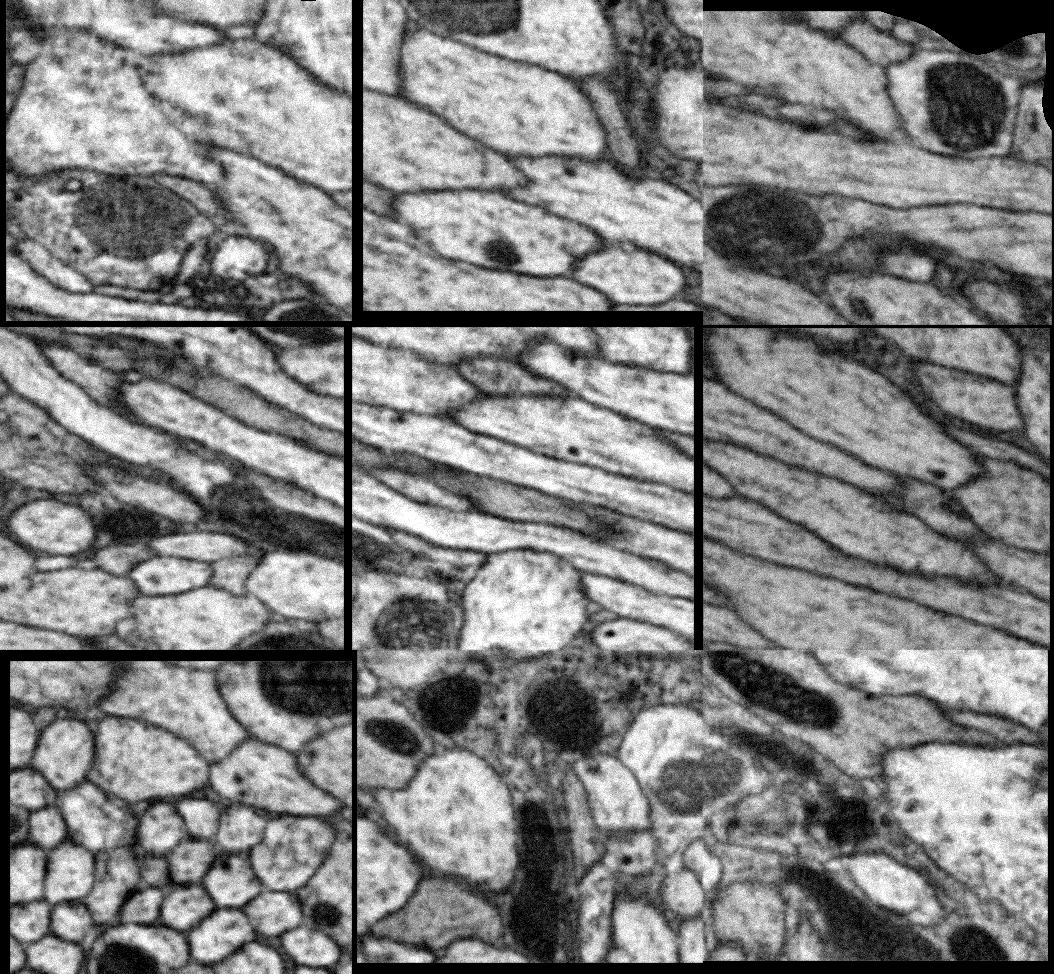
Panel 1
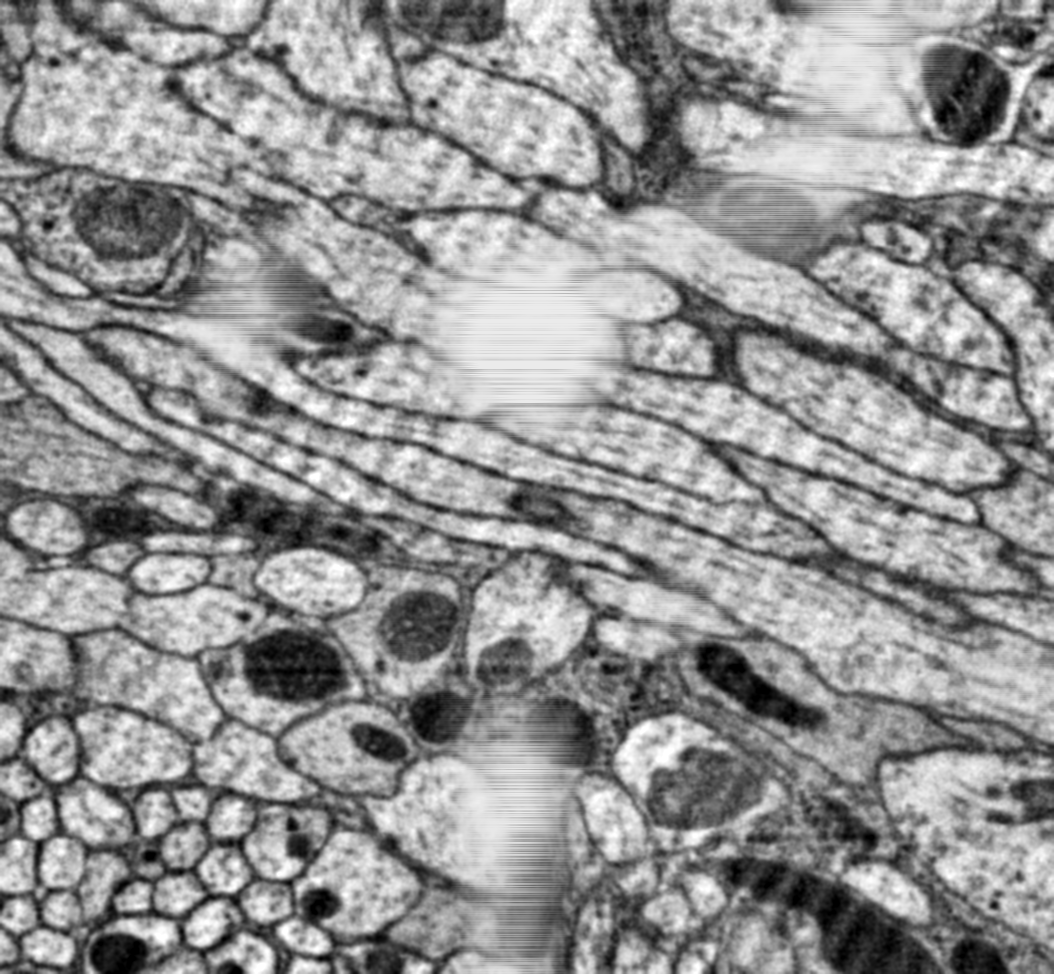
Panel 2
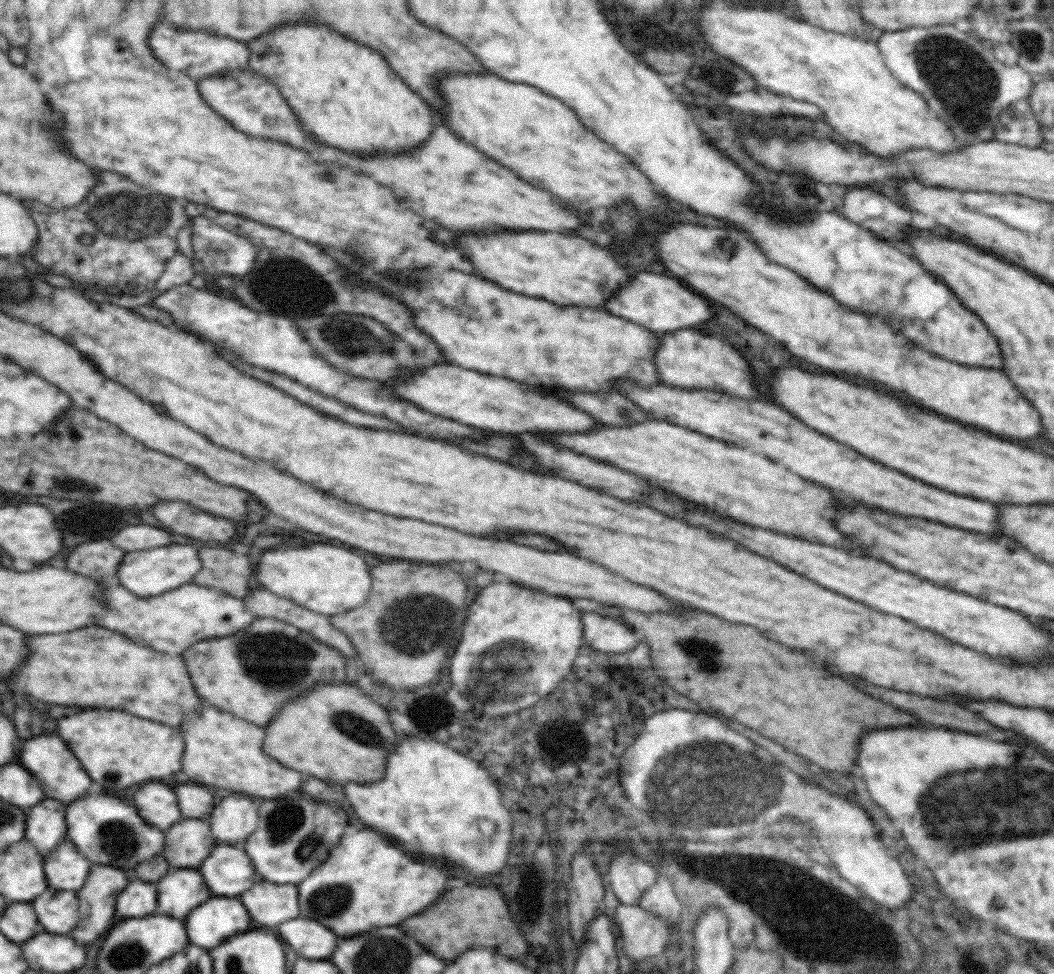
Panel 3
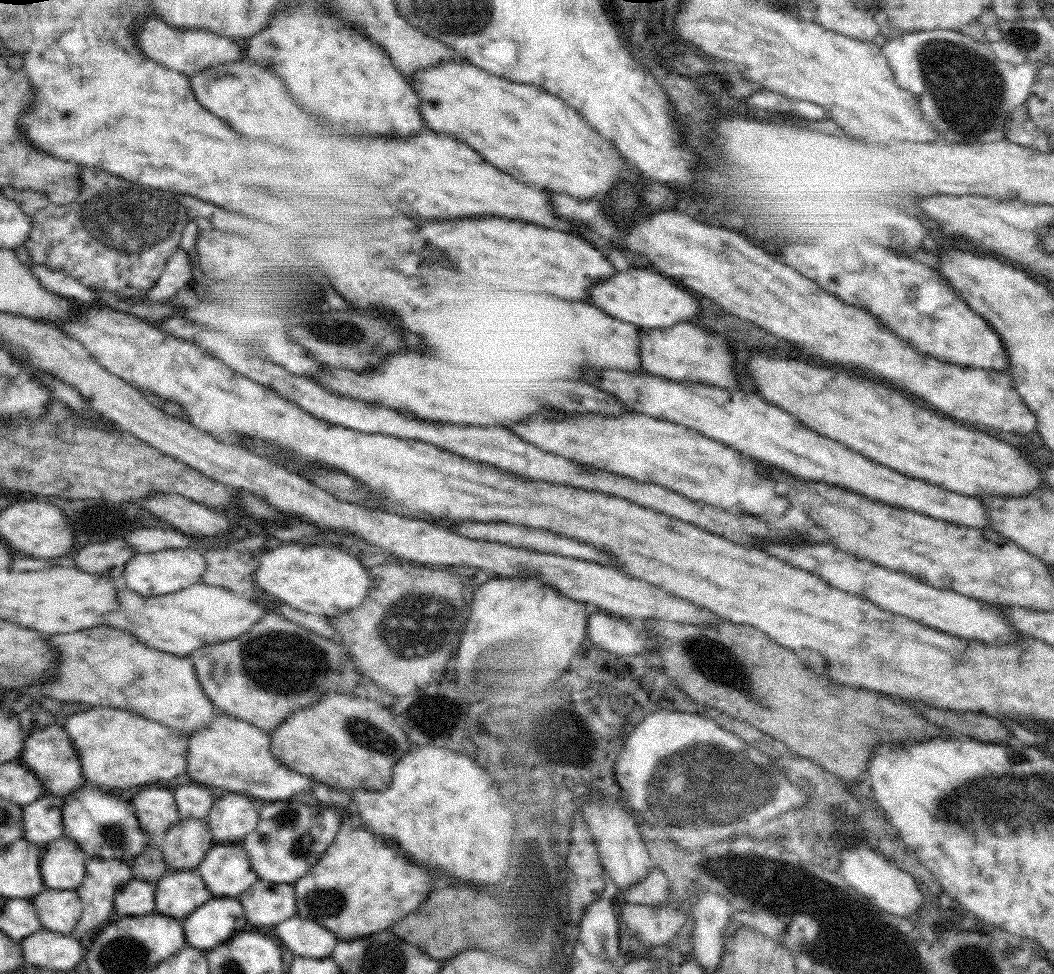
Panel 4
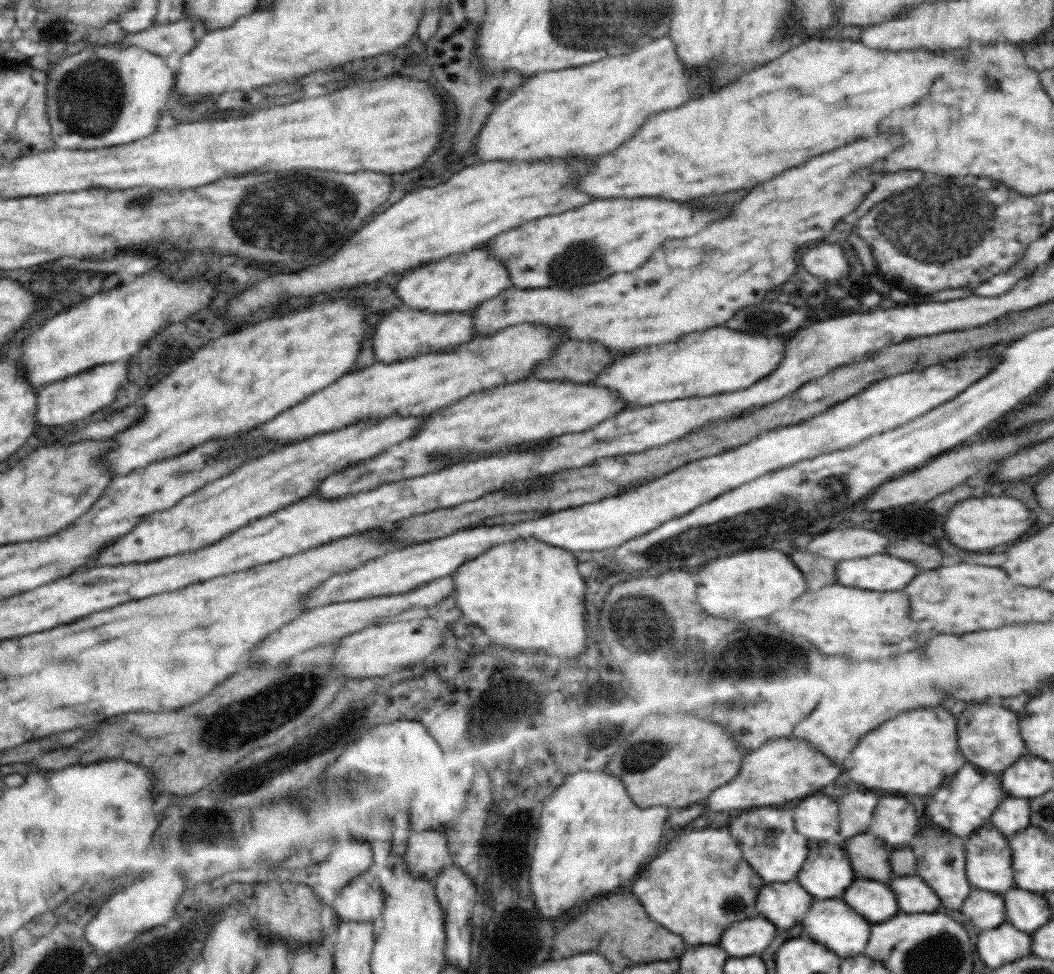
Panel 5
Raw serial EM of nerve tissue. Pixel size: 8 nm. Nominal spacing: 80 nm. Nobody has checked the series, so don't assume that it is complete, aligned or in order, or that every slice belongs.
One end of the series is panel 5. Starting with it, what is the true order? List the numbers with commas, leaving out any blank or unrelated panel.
5, 1, 2, 4, 3

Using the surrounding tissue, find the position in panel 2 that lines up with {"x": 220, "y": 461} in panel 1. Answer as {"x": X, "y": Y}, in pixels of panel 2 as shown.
{"x": 228, "y": 459}

